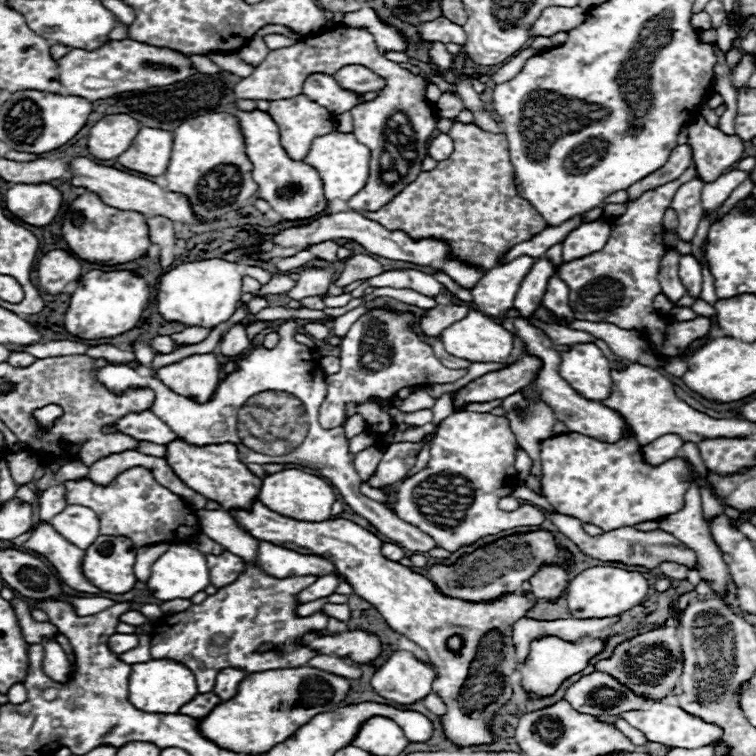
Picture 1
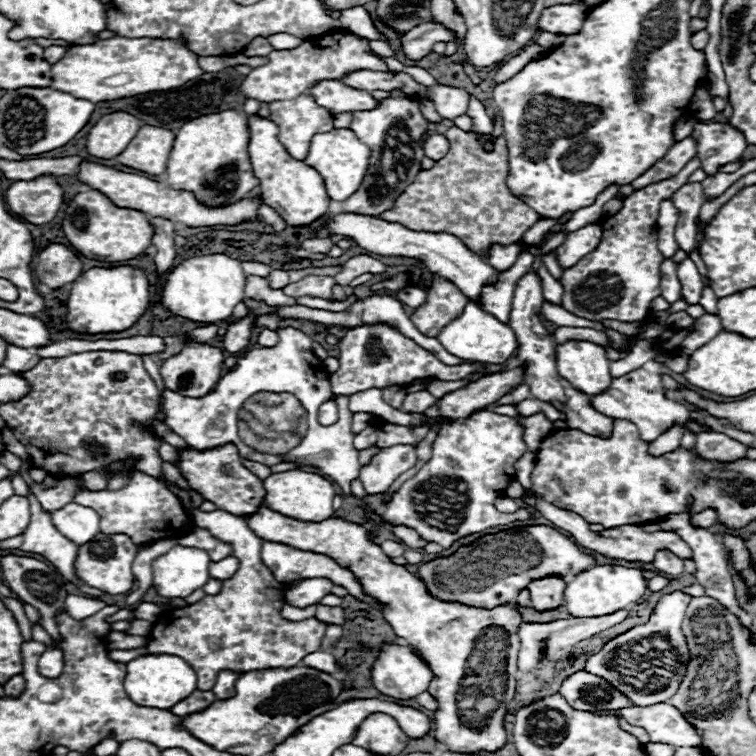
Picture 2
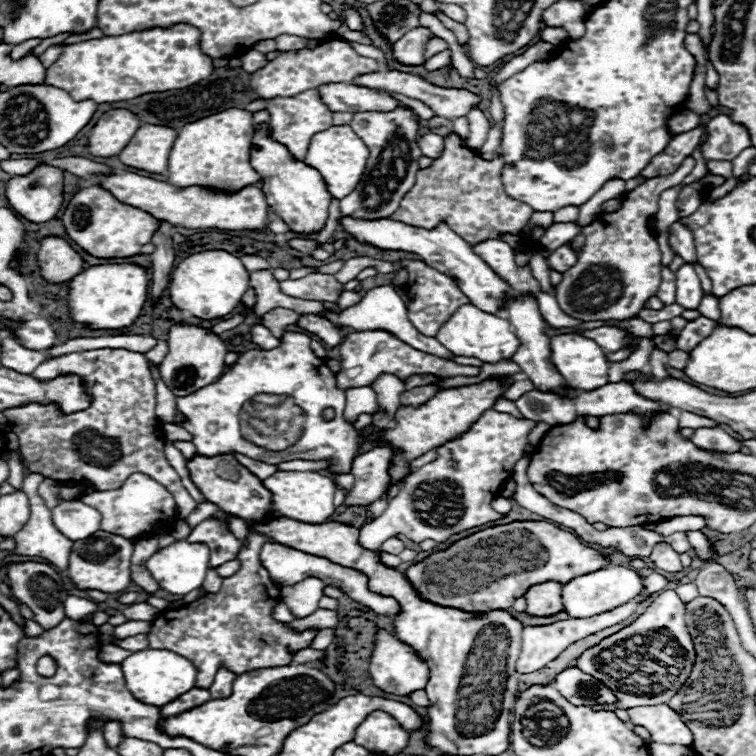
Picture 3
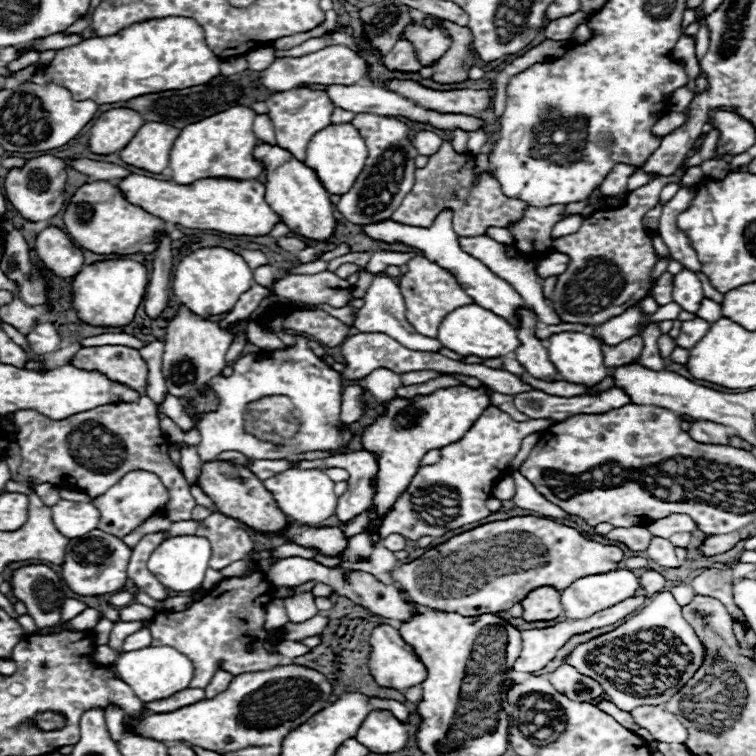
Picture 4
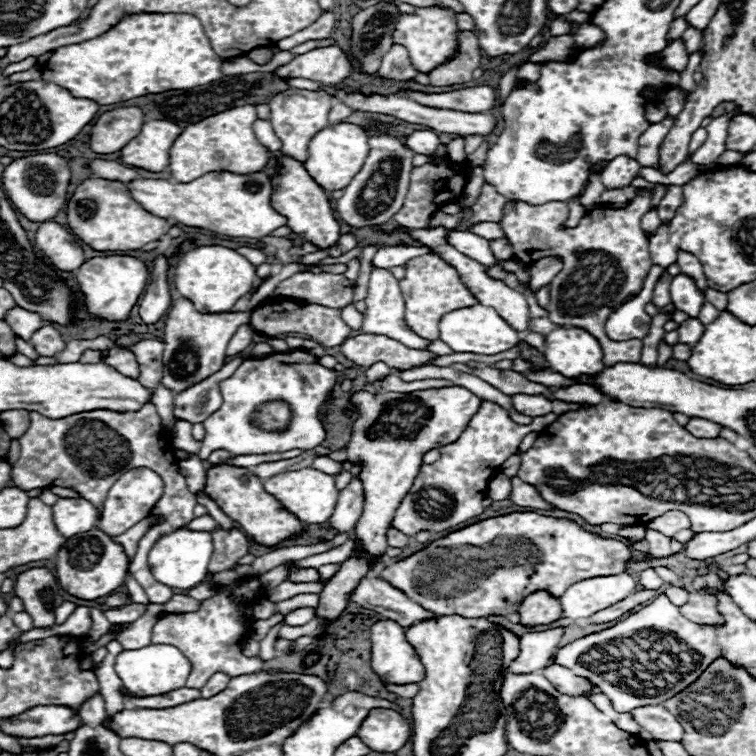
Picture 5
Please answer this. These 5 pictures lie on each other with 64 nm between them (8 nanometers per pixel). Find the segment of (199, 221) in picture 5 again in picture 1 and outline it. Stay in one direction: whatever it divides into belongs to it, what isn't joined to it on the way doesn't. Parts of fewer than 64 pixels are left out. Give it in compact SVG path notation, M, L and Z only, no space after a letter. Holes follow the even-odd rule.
M72 158L68 164L68 172L70 172L70 184L78 186L78 188L86 188L94 194L98 194L102 198L104 204L114 206L118 210L134 210L140 212L144 216L166 216L174 222L188 222L194 224L198 222L188 206L188 200L182 194L174 194L174 192L166 192L164 188L160 188L158 184L138 178L138 176L130 176L122 170L110 168L110 166L100 166L88 158Z

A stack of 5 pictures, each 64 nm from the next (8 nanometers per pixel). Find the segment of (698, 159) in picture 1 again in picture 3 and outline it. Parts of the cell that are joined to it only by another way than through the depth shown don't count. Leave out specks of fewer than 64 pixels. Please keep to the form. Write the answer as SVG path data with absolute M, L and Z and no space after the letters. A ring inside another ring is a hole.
M716 116L708 124L704 124L706 142L702 144L704 160L734 160L744 148L752 146L750 136L742 130L740 124L732 122L730 116Z

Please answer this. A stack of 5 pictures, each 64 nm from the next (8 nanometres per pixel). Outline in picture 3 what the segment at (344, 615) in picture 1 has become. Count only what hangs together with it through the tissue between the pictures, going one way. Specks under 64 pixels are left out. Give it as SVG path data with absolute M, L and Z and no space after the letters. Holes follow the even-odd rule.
M318 608L314 614L306 616L306 618L300 618L300 620L294 620L290 622L292 628L296 630L302 630L302 628L310 628L310 626L316 626L316 628L334 628L338 624L338 614L336 610L324 610L324 608Z

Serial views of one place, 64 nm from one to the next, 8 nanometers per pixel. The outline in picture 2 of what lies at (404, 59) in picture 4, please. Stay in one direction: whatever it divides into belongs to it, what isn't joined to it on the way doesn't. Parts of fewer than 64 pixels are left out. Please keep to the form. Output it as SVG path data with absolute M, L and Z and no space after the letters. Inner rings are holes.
M424 22L416 26L414 30L406 32L402 38L402 48L404 54L410 60L420 60L432 50L432 44L436 42L456 42L458 36L454 30L448 30L440 22Z

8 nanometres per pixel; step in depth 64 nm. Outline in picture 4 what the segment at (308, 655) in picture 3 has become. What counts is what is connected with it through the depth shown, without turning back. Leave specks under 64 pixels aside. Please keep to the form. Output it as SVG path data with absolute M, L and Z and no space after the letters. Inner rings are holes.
M282 640L280 644L278 644L278 650L284 654L284 656L294 656L294 658L298 658L298 656L304 656L304 654L308 654L310 650L304 646L304 644L298 644L298 642L290 642L290 640Z

